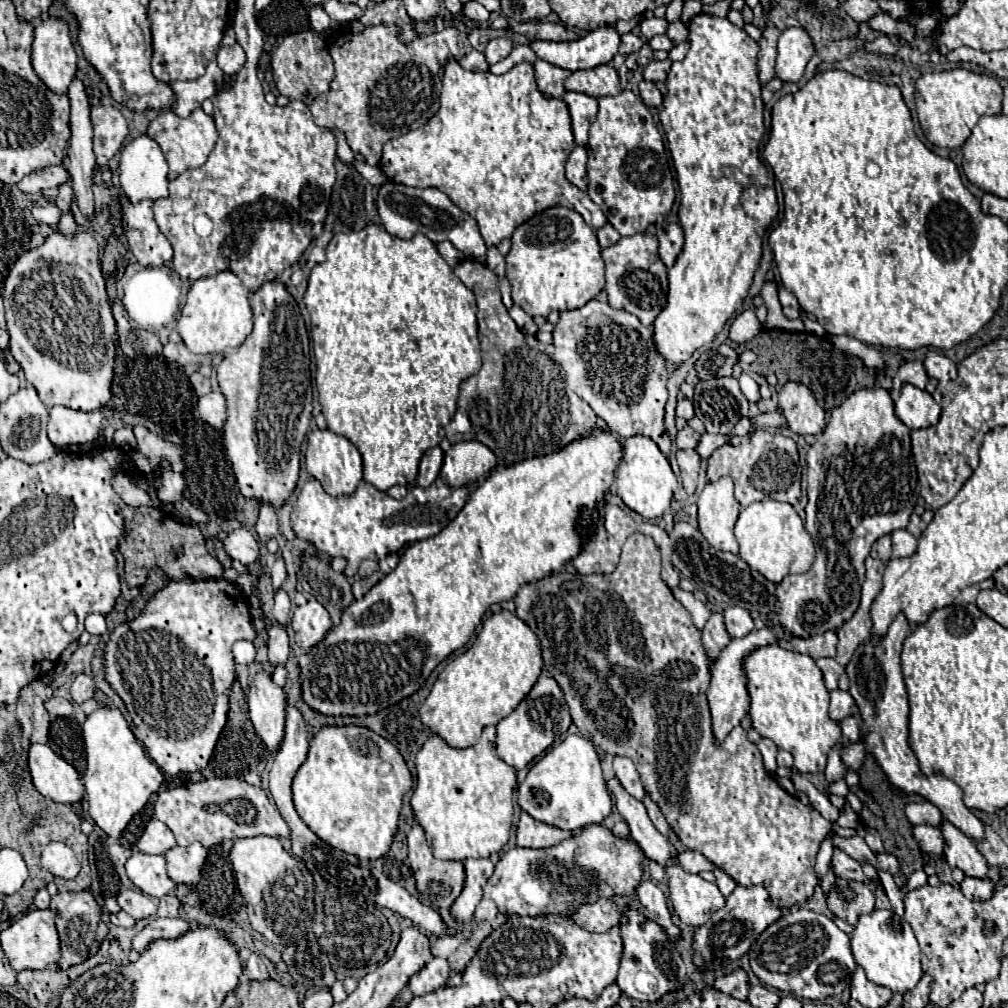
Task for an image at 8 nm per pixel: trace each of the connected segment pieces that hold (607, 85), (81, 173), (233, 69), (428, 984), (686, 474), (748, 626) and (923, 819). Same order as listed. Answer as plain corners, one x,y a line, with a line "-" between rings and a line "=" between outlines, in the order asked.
609,64
591,68
591,70
577,70
565,80
565,90
583,92
587,96
617,96
621,92
619,88
619,76
617,70
=
75,78
69,86
67,92
69,100
71,100
71,146
69,146
69,160
67,160
67,168
73,176
73,180
69,182
73,186
73,192
77,196
77,204
81,208
81,212
85,216
93,216
95,208
93,208
93,180
91,180
91,172
95,166
95,154
91,148
91,138
93,138
93,128
91,128
91,120
89,120
89,102
87,102
87,94
85,94
85,86
81,78
=
235,42
217,52
217,64
225,74
237,74
245,64
245,50
=
435,956
423,970
419,970
411,982
409,990
413,996
425,996
429,992
435,992
437,988
443,988
449,978
449,964
447,960
=
679,450
677,464
681,468
681,482
687,494
693,494
697,488
697,478
701,470
701,458
695,450
=
729,606
725,612
725,626
731,638
743,638
749,632
755,630
755,622
749,614
749,610
745,608
737,608
737,606
=
921,802
921,804
907,804
905,814
909,818
911,824
931,824
935,828
941,826
941,822
945,820
941,810
929,802

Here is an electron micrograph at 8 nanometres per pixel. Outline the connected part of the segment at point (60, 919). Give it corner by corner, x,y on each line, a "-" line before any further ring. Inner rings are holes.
89,890
83,892
57,892
51,898
51,910
57,914
57,932
61,940
61,958
57,962
59,970
67,970
85,962
99,952
101,942
107,938
109,928
101,922
101,912

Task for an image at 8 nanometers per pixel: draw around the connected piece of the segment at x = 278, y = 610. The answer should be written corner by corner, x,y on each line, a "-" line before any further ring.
279,588
277,594
275,594
275,606
273,606
273,612
275,612
275,618
277,618
279,624
285,622
285,626
287,626
287,622
289,622
289,606
291,606
291,600
289,600
287,592
283,588

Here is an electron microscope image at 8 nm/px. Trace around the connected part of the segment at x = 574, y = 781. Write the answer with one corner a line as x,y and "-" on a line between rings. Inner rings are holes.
567,736
561,744
551,748
527,774
527,786
545,790
549,804
543,812
527,812
535,820
557,826
561,830
577,832
587,824
601,824
613,810
613,798
607,790
599,754
589,738

